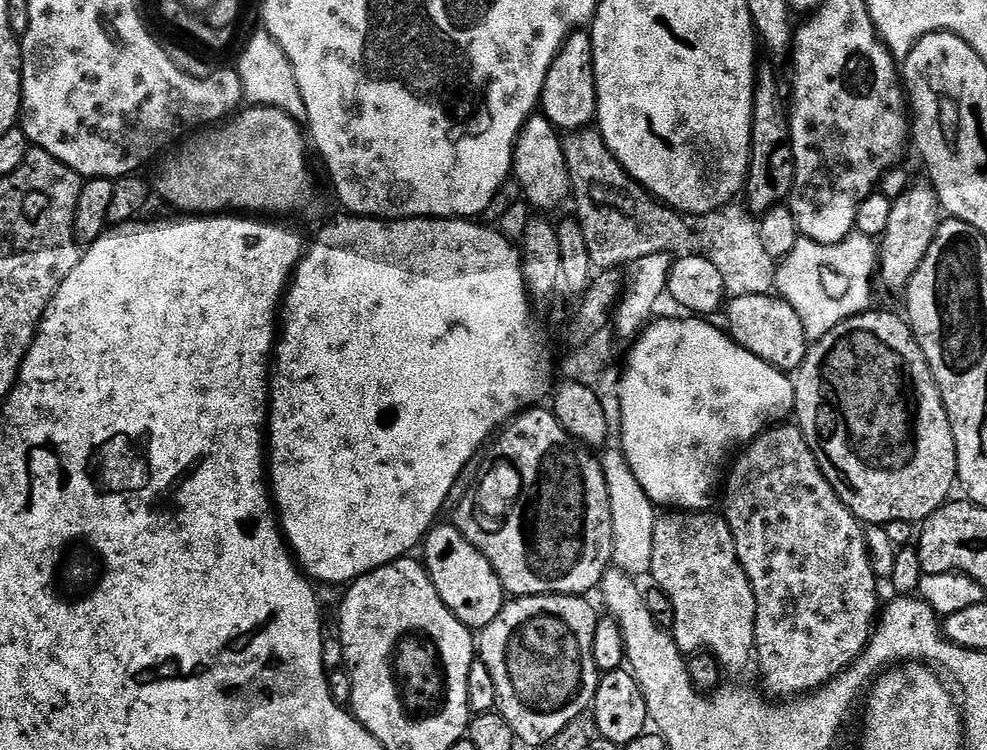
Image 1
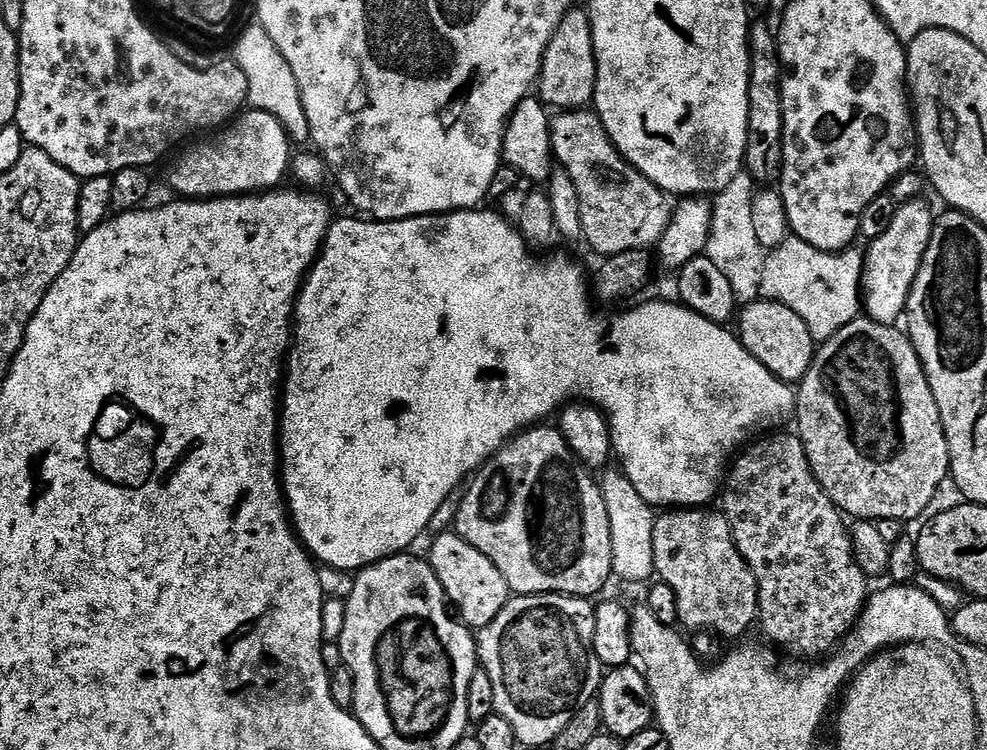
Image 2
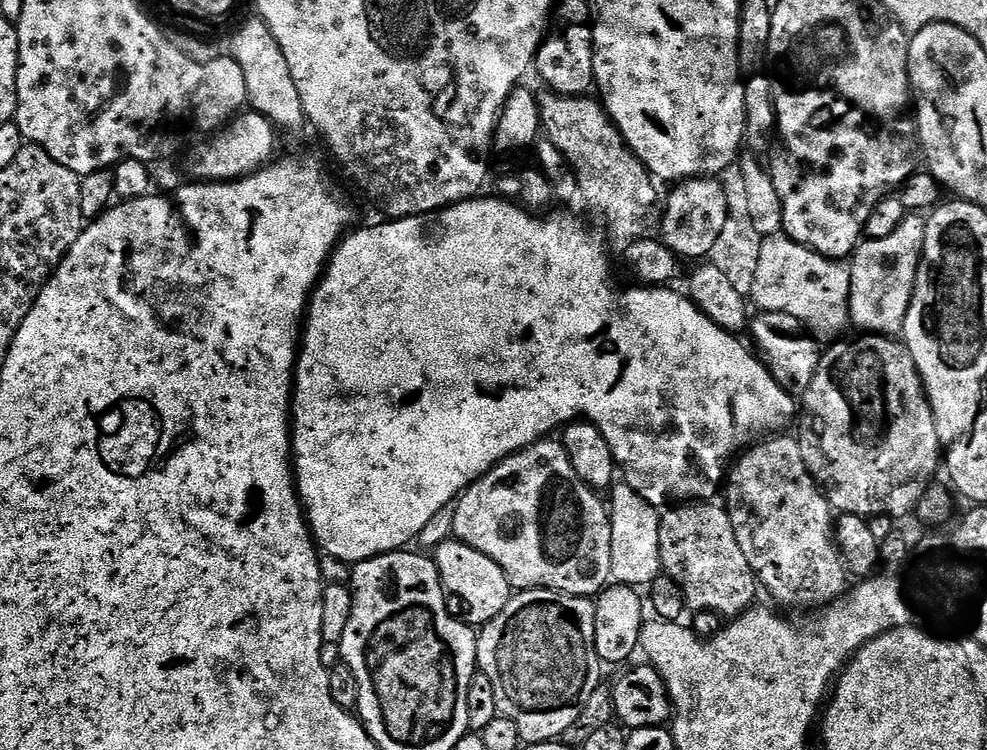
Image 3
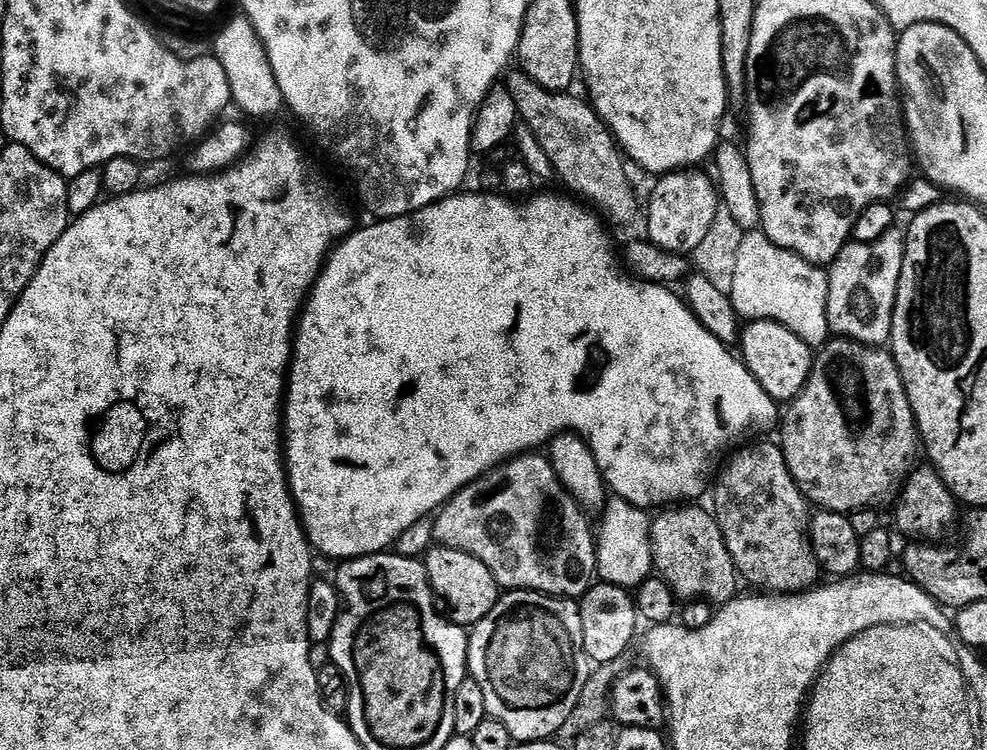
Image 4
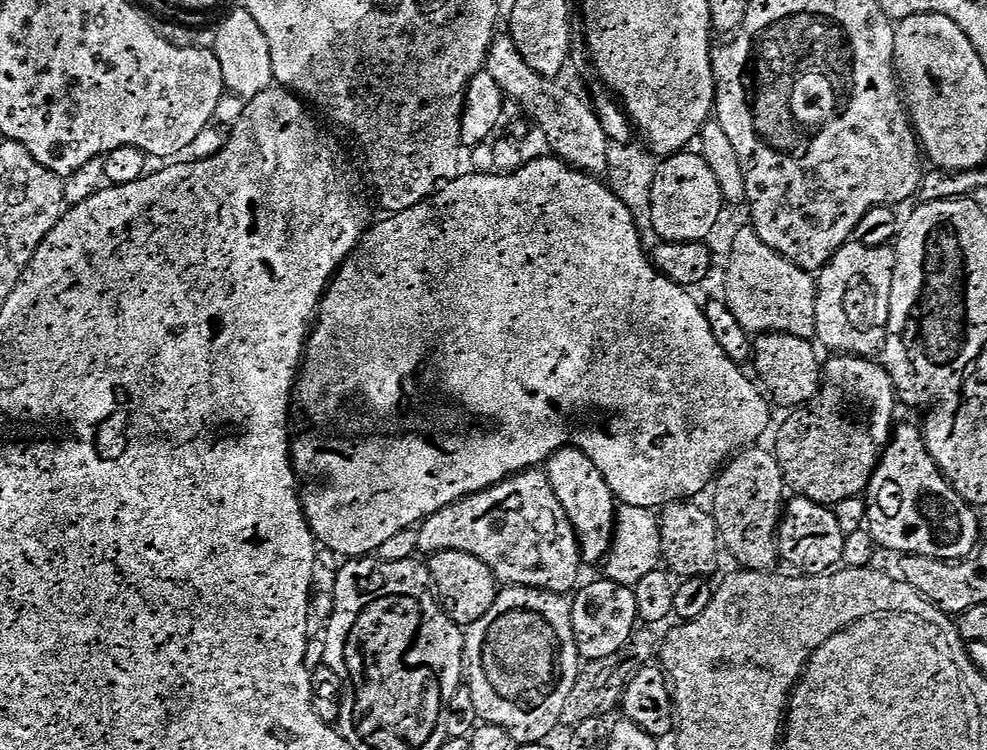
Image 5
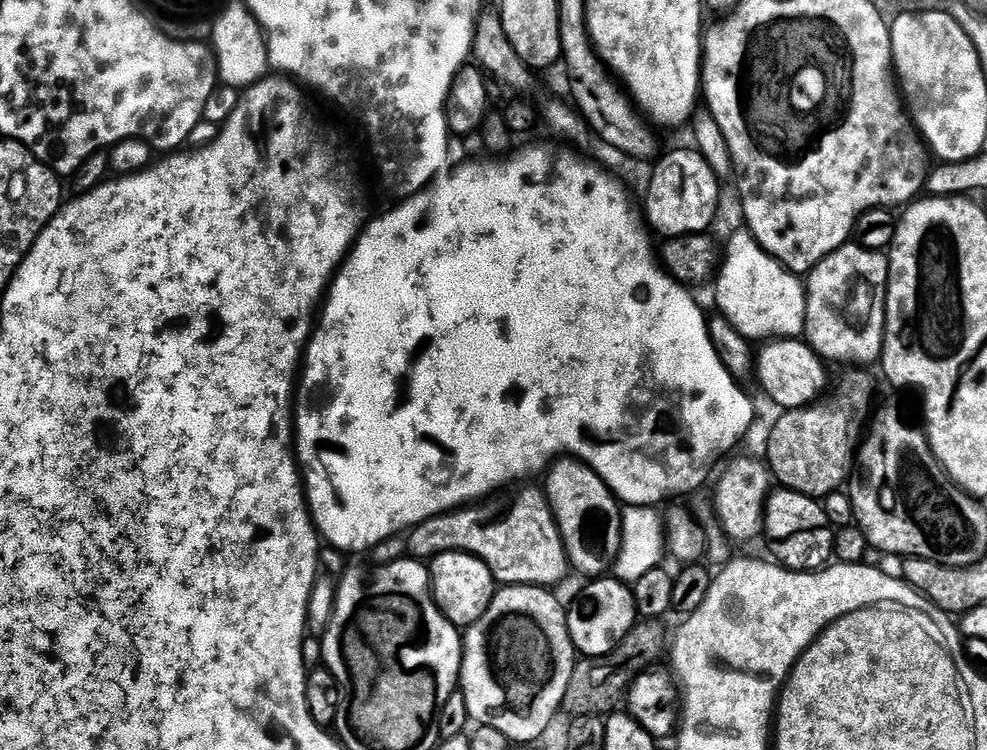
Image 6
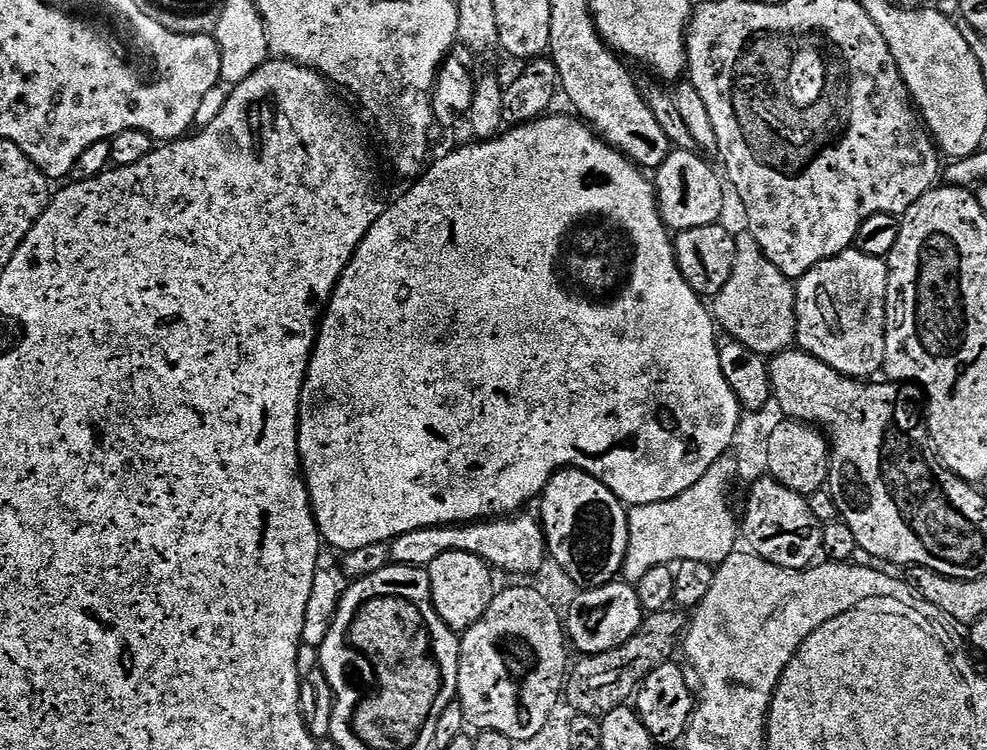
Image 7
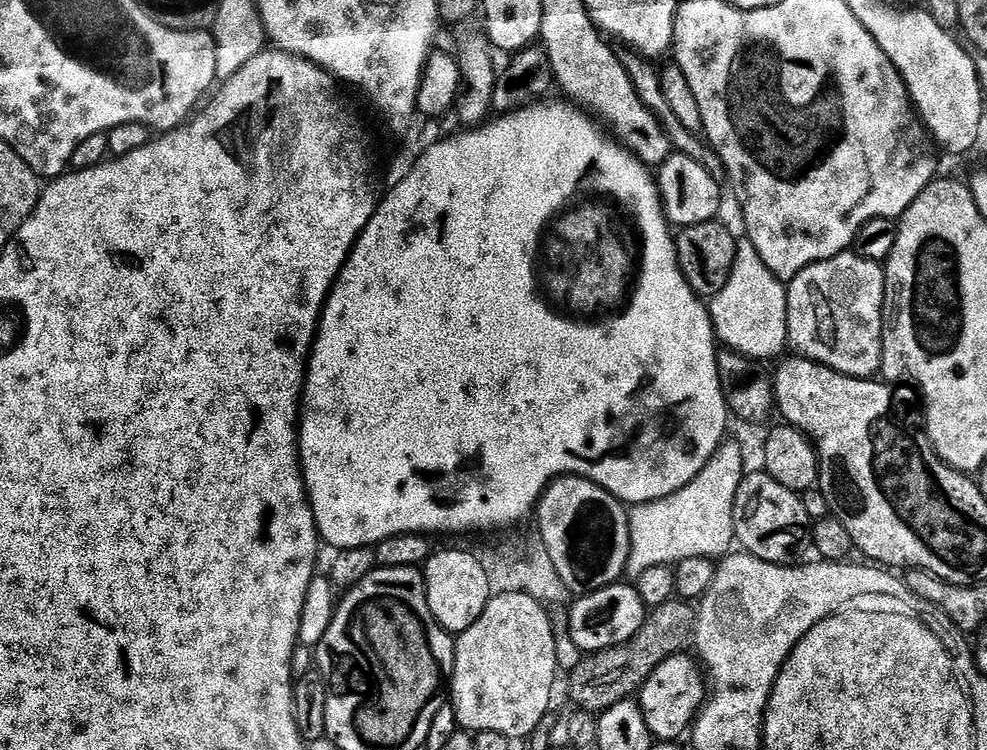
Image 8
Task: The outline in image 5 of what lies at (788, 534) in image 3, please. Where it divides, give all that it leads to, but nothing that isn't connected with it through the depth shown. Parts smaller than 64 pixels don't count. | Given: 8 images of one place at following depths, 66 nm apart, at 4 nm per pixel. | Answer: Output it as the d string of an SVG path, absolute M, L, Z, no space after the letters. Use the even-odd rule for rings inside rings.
M745 447L727 461L715 481L716 497L710 503L710 511L716 517L723 547L732 551L733 558L740 563L737 565L744 570L767 572L777 567L778 533L786 503L786 485L775 451L768 449L767 452L760 447Z

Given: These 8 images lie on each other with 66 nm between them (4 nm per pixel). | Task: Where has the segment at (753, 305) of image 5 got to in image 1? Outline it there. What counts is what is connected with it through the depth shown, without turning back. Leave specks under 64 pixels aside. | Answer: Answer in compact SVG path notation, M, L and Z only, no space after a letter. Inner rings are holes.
M853 234L837 244L799 239L790 254L779 261L775 291L798 314L809 341L823 338L843 320L873 307L872 279L878 276L878 244L868 236Z

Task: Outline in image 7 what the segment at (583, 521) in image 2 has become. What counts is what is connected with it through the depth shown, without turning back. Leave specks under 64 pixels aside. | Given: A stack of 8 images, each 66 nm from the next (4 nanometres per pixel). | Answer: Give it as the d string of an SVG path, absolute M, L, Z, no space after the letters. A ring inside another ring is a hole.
M516 514L511 518L485 518L479 522L466 524L442 524L438 528L419 528L410 530L401 536L395 536L390 542L393 564L427 569L434 558L442 554L465 552L479 556L493 569L504 572L536 572L545 567L549 555L544 529L537 517Z

